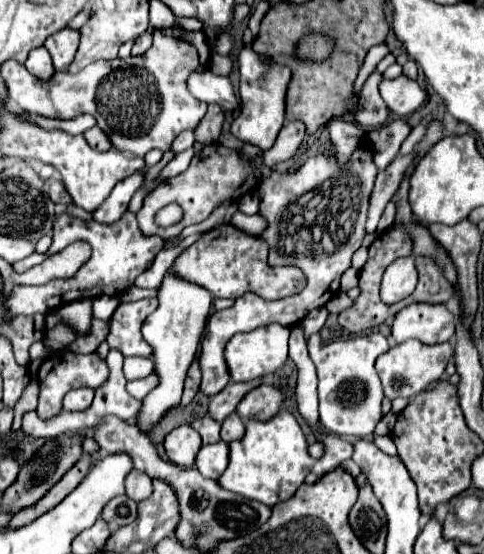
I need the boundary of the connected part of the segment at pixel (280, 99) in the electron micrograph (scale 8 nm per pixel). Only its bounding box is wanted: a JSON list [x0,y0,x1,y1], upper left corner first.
[231,47,291,149]

